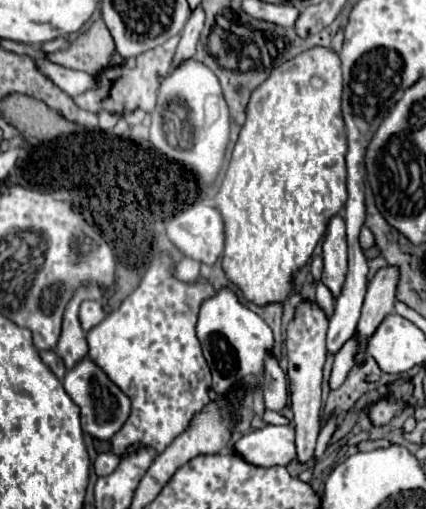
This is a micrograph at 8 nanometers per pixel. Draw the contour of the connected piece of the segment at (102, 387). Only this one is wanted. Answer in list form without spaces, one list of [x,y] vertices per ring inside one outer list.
[[[89,357],[81,359],[73,369],[67,371],[67,375],[63,379],[63,387],[69,393],[69,397],[81,409],[81,427],[83,427],[83,431],[97,437],[97,439],[111,439],[121,429],[125,419],[129,417],[131,403],[129,403],[127,395]]]

